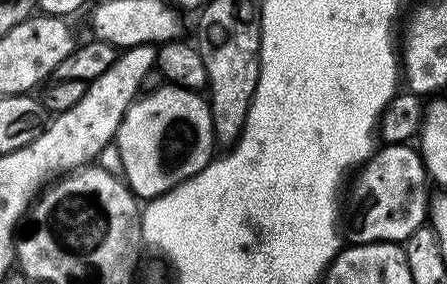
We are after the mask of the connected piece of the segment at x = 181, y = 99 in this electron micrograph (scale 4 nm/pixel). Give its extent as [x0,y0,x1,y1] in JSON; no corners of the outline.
[115,85,215,200]

